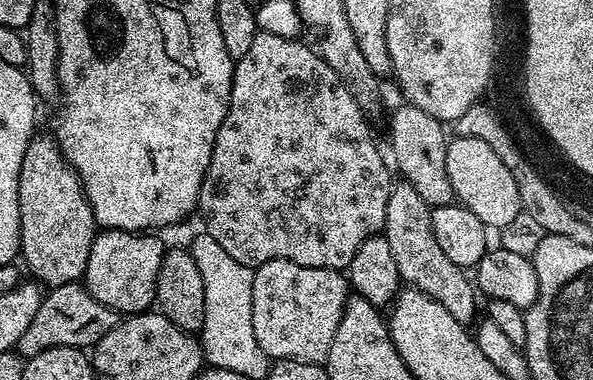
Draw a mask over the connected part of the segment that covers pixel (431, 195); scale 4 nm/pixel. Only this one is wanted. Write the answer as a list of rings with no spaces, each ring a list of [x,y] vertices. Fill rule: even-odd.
[[[402,104],[402,107],[399,108],[398,111],[395,112],[394,115],[390,118],[390,154],[389,157],[392,159],[394,157],[393,165],[396,167],[398,165],[398,170],[401,177],[407,182],[408,184],[412,184],[412,188],[416,188],[417,194],[420,196],[420,200],[424,200],[430,205],[432,208],[436,206],[449,206],[451,203],[455,201],[454,193],[452,192],[452,180],[448,180],[448,168],[446,167],[446,144],[448,141],[448,134],[445,134],[444,131],[444,123],[440,120],[436,120],[432,116],[428,116],[428,112],[424,112],[424,108],[416,108],[415,106],[409,104]]]

